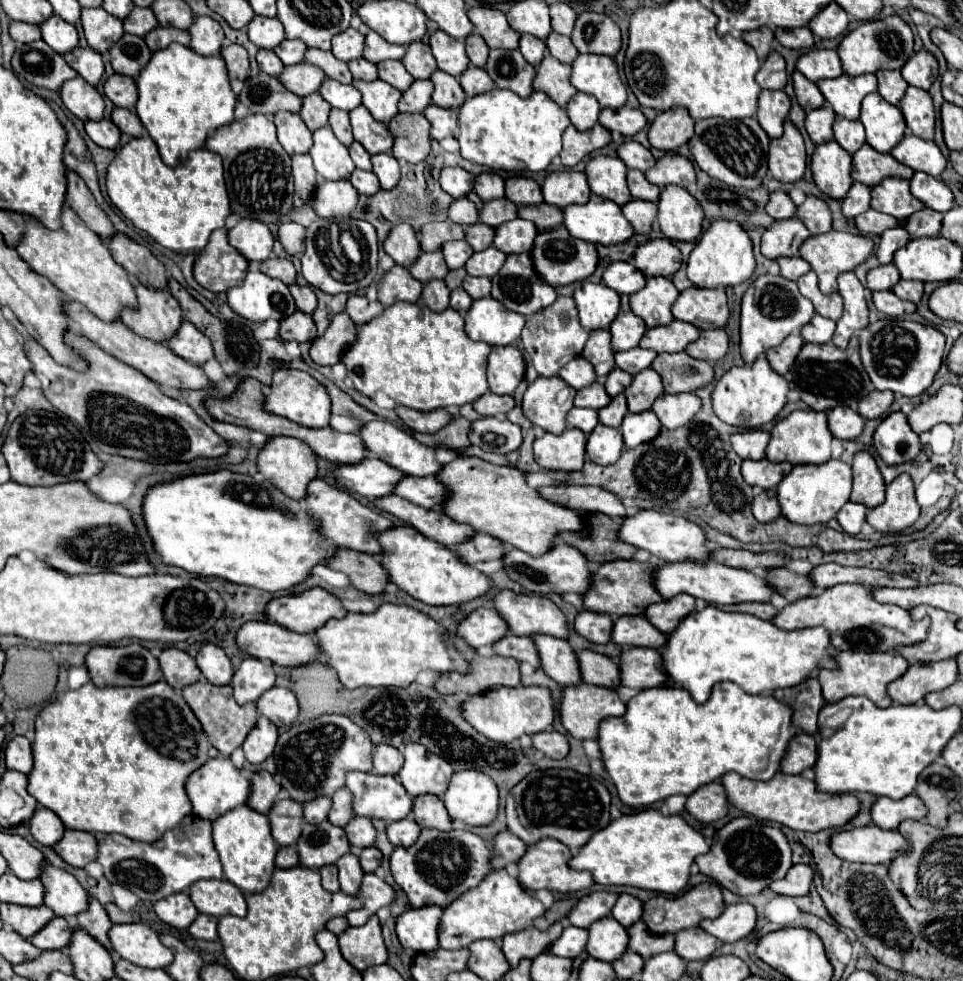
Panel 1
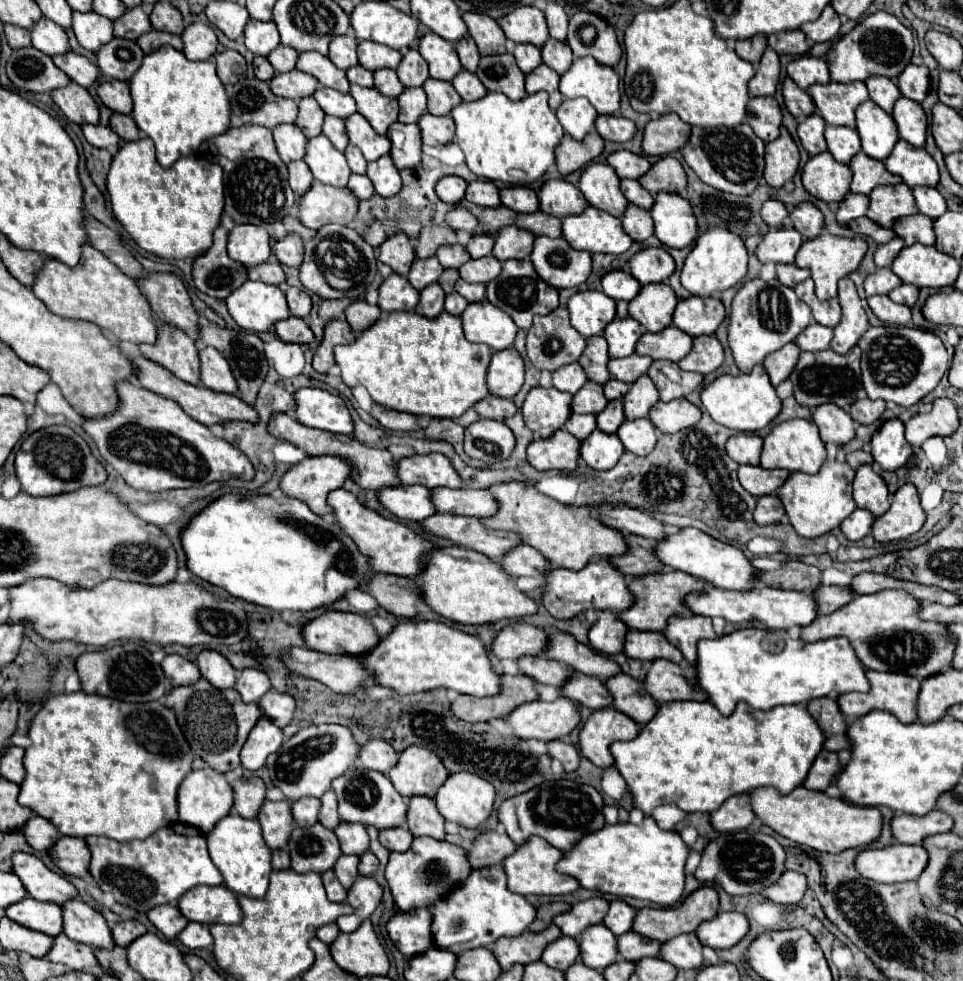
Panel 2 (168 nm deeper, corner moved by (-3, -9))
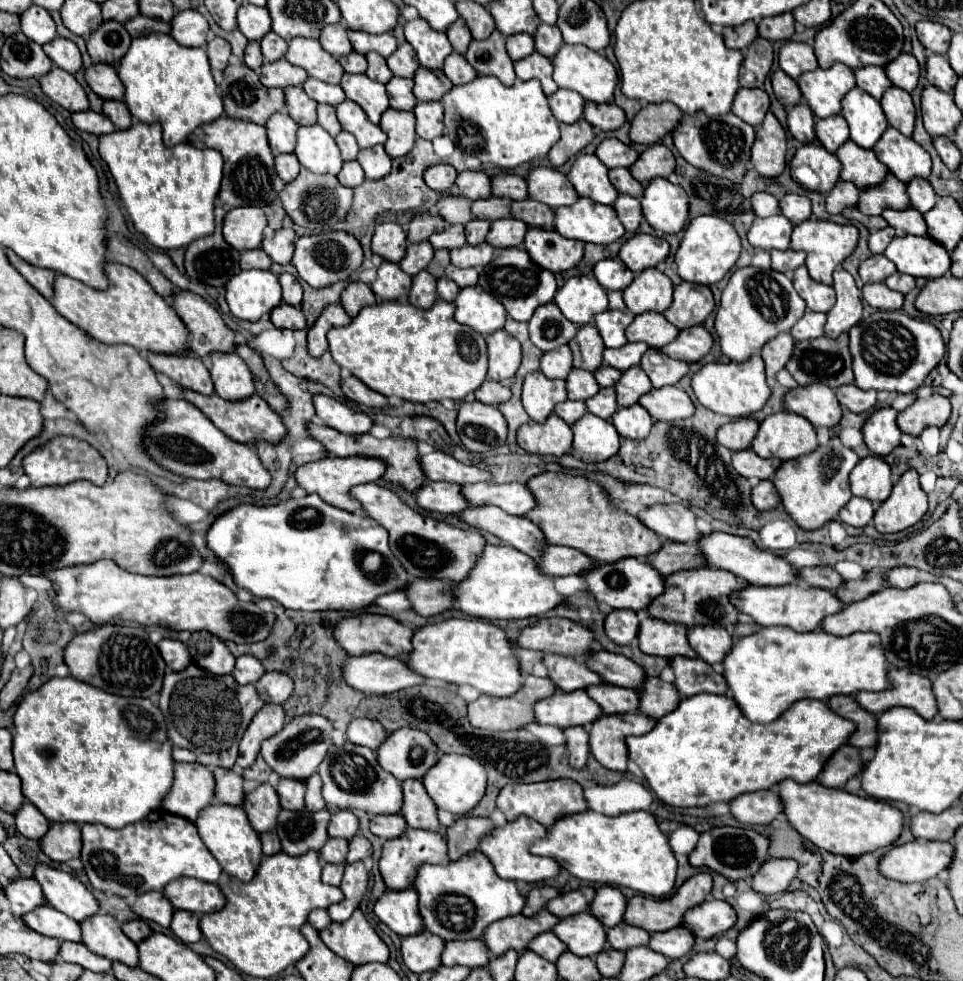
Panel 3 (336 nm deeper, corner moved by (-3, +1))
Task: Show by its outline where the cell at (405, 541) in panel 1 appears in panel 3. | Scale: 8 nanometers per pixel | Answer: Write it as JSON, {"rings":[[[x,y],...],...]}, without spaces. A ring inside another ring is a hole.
{"rings":[[[492,544],[484,546],[468,576],[460,582],[454,582],[452,590],[456,608],[460,612],[484,620],[514,620],[542,616],[544,612],[562,602],[562,596],[554,590],[552,580],[540,574],[540,570],[536,568],[536,560],[532,560],[516,548]]]}

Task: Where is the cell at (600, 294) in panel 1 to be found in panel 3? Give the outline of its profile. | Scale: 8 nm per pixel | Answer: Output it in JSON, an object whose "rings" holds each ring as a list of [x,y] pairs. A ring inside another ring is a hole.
{"rings":[[[590,276],[570,278],[556,292],[554,302],[558,304],[562,314],[578,326],[594,322],[594,316],[598,312],[608,310],[606,290],[598,284],[596,278],[590,278]]]}

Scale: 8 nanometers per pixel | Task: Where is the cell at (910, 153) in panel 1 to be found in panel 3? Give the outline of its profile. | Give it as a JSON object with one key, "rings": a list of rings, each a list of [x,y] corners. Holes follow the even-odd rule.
{"rings":[[[888,128],[872,150],[902,182],[910,182],[916,176],[928,178],[928,172],[932,172],[930,154],[916,140],[896,132],[896,128]]]}

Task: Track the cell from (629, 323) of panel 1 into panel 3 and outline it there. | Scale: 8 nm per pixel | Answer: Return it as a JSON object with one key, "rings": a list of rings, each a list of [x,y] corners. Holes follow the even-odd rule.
{"rings":[[[606,310],[606,312],[596,314],[594,320],[596,320],[596,326],[604,338],[606,348],[620,348],[628,342],[624,332],[634,320],[632,314],[626,314],[620,310]]]}

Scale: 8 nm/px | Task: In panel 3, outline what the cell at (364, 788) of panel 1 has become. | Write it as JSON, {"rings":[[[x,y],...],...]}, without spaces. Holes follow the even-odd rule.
{"rings":[[[346,742],[342,748],[332,746],[320,764],[318,774],[324,782],[322,796],[326,804],[346,810],[358,808],[368,814],[398,814],[402,808],[402,784],[384,768],[380,768],[376,754],[370,748],[352,746],[350,742]]]}

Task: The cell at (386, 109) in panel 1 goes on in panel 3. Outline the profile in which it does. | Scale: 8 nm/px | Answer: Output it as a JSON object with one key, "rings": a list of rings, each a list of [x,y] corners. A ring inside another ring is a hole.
{"rings":[[[344,74],[340,86],[350,100],[362,106],[362,110],[374,124],[378,124],[382,112],[390,108],[386,86],[370,80],[366,74]]]}

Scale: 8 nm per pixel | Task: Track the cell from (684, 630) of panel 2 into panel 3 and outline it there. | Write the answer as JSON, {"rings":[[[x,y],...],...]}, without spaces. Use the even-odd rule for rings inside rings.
{"rings":[[[696,624],[688,628],[688,642],[696,650],[698,658],[708,664],[722,662],[724,654],[732,646],[732,636],[720,624]]]}

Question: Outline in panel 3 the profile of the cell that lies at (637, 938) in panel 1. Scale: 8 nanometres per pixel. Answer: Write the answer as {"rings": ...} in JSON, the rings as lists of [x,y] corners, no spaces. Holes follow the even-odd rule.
{"rings":[[[622,922],[622,924],[614,926],[614,928],[610,928],[610,930],[606,932],[606,938],[608,938],[608,942],[610,942],[612,948],[626,952],[626,950],[630,950],[630,948],[634,948],[634,946],[644,946],[644,944],[648,944],[650,932],[644,932],[642,928],[628,926],[628,924]]]}

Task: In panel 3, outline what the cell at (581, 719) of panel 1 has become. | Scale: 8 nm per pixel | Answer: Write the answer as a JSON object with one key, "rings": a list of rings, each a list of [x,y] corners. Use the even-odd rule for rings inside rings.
{"rings":[[[626,712],[626,714],[602,714],[592,722],[590,728],[590,752],[594,758],[606,766],[608,770],[626,772],[628,750],[624,738],[634,734],[646,734],[654,728],[656,720],[644,716],[640,712]]]}

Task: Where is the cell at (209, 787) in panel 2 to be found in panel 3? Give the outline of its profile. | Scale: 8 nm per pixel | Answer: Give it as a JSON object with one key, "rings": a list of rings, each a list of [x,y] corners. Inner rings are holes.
{"rings":[[[176,764],[174,766],[174,786],[164,798],[162,806],[176,814],[186,816],[186,820],[196,820],[198,814],[214,804],[216,780],[208,768],[202,764]]]}

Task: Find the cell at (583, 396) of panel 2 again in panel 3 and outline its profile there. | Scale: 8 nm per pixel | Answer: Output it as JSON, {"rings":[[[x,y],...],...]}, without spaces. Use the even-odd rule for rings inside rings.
{"rings":[[[574,368],[566,378],[566,390],[568,390],[570,400],[588,400],[596,396],[600,386],[596,384],[596,378],[592,372]]]}

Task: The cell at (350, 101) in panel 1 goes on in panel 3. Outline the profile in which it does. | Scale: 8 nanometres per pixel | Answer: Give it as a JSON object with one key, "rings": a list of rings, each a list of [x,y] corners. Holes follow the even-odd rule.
{"rings":[[[308,78],[308,80],[304,82],[304,92],[306,92],[312,100],[316,100],[316,102],[320,102],[320,104],[338,106],[338,104],[342,104],[342,102],[346,100],[346,94],[344,94],[344,90],[342,90],[340,86],[324,84],[322,80],[312,80],[312,78]]]}

